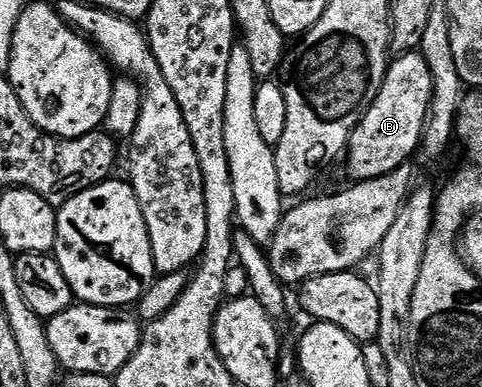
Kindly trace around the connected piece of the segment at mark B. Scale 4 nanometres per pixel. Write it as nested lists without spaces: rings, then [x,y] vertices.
[[[403,52],[399,58],[387,67],[387,75],[383,77],[383,83],[379,89],[379,95],[373,100],[369,112],[357,124],[347,141],[345,159],[347,158],[347,170],[352,174],[355,182],[364,182],[385,176],[393,172],[399,166],[408,161],[407,158],[414,150],[420,149],[423,140],[423,128],[427,125],[427,119],[431,112],[431,97],[433,96],[433,76],[429,72],[429,64],[418,52]]]

